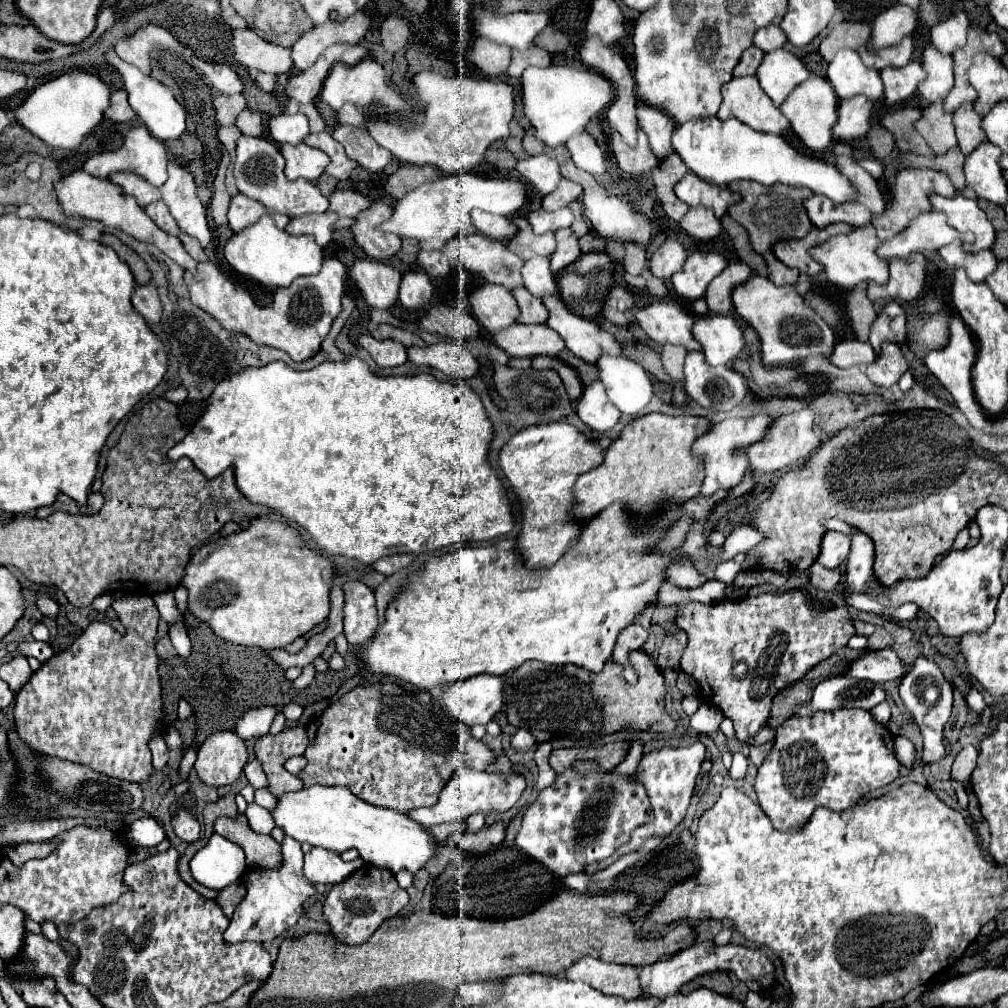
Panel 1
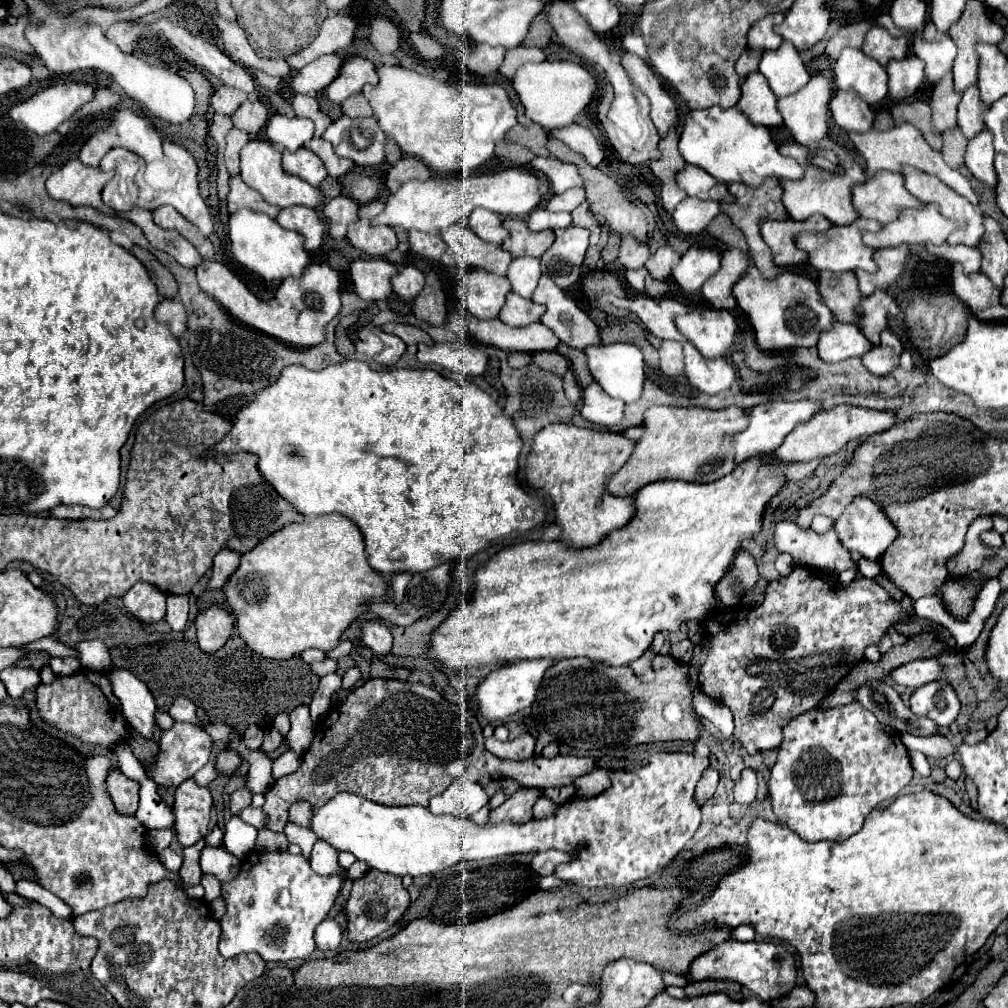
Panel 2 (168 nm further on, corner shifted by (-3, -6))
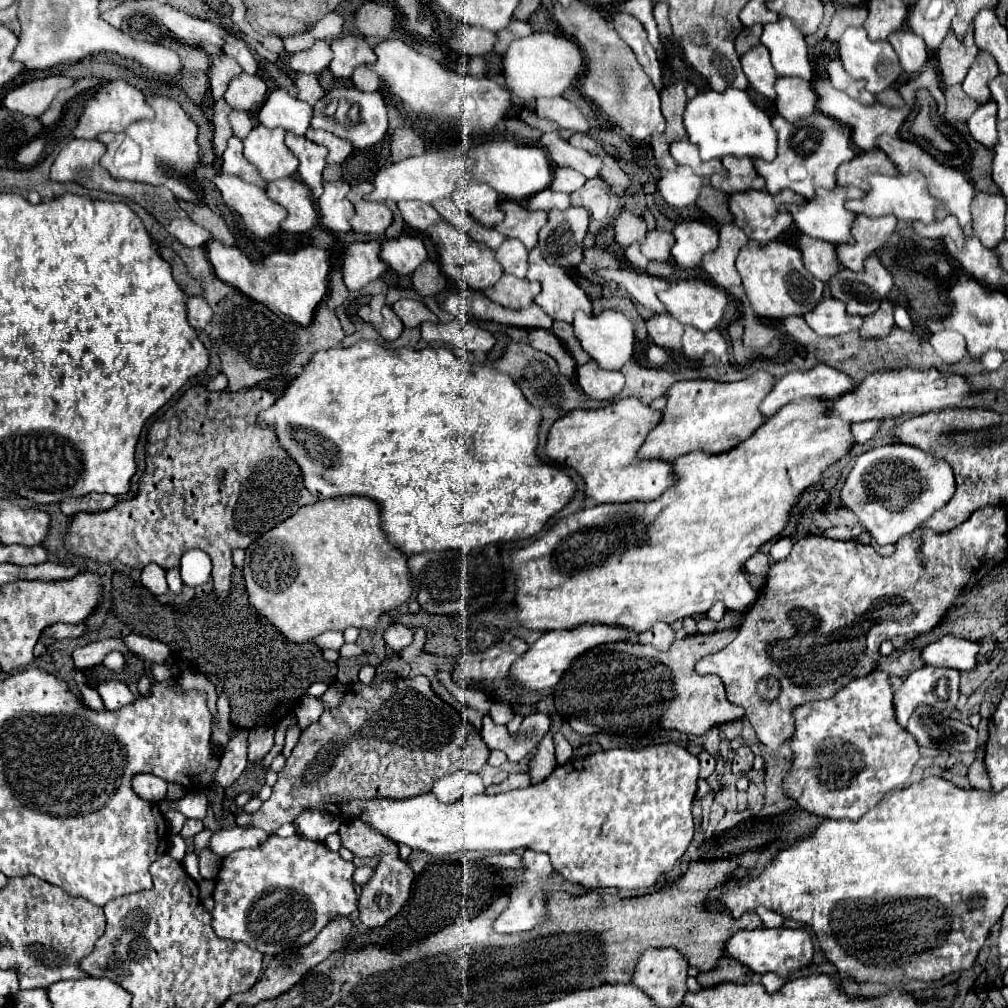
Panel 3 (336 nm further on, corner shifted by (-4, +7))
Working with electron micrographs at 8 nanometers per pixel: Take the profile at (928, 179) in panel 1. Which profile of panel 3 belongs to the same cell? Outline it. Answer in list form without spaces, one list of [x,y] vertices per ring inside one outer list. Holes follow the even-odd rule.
[[[875,148],[857,154],[849,162],[843,162],[835,172],[839,186],[857,186],[863,192],[869,190],[867,186],[869,174],[897,174],[897,168],[889,162],[889,158],[885,158],[883,150]]]

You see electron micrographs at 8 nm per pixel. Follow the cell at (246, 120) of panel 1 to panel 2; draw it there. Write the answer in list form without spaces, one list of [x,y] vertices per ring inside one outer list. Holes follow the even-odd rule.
[[[250,97],[248,101],[244,101],[236,111],[236,115],[232,115],[234,127],[240,131],[246,131],[250,137],[256,137],[260,129],[266,125],[266,121],[268,121],[268,111],[256,97]]]

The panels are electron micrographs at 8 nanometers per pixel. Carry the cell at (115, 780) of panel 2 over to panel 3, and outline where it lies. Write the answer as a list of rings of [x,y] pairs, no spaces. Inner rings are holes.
[[[141,774],[133,778],[133,790],[147,802],[161,802],[167,794],[167,782],[153,774]]]

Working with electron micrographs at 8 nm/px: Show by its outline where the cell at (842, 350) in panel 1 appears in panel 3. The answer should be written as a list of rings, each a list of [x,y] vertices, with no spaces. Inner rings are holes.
[[[823,298],[811,312],[803,314],[803,318],[819,336],[839,336],[859,328],[863,322],[861,316],[847,314],[845,304],[835,298]]]

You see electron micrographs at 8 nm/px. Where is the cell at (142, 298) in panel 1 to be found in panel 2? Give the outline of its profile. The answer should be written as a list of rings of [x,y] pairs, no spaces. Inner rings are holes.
[[[162,299],[156,309],[154,309],[154,317],[158,323],[166,325],[168,331],[178,337],[184,333],[186,327],[186,311],[180,303],[180,299]]]

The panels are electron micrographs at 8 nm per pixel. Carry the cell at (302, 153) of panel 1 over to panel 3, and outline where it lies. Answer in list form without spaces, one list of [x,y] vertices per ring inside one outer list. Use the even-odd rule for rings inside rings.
[[[287,132],[285,144],[299,160],[299,168],[297,168],[299,178],[311,188],[311,194],[317,200],[323,194],[321,174],[323,174],[325,156],[327,156],[325,146],[309,142],[305,136],[295,136],[293,132]]]

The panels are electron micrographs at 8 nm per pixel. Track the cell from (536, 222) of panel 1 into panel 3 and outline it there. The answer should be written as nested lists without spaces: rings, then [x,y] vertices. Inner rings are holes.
[[[545,188],[545,190],[533,194],[533,196],[527,200],[527,208],[529,208],[529,210],[549,212],[549,210],[553,210],[553,208],[557,208],[557,210],[567,210],[569,206],[571,206],[569,196],[563,194],[563,192],[553,192],[551,188]]]

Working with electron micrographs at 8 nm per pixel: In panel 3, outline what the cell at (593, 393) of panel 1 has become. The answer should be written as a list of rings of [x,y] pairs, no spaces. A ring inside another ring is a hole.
[[[589,360],[583,366],[577,366],[575,376],[583,392],[593,400],[615,398],[623,390],[623,384],[625,384],[625,378],[621,372],[601,370],[595,360]]]

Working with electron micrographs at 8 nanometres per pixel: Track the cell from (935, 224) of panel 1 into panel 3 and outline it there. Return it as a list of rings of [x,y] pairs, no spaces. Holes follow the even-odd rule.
[[[911,170],[909,174],[895,174],[895,176],[881,176],[873,174],[867,178],[869,180],[869,192],[861,200],[847,200],[845,206],[851,212],[859,214],[869,214],[869,216],[883,216],[883,214],[893,214],[899,220],[921,220],[925,224],[935,222],[935,208],[939,202],[927,192],[927,182],[925,178],[917,172]]]

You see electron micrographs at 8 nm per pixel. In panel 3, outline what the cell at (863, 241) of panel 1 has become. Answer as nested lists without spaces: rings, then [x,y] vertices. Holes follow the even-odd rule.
[[[837,186],[833,190],[819,190],[817,188],[813,198],[809,198],[803,204],[791,204],[789,212],[795,220],[795,226],[807,236],[813,236],[813,238],[819,238],[819,240],[825,240],[825,242],[831,242],[831,244],[853,242],[851,226],[855,222],[855,214],[845,208],[845,200],[847,198],[863,198],[863,194],[865,194],[863,190],[847,188],[847,186]]]

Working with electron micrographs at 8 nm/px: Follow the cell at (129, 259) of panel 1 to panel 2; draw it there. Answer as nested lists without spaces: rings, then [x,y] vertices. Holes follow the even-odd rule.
[[[132,247],[130,249],[130,253],[132,255],[136,255],[136,259],[148,269],[148,273],[150,273],[150,277],[152,277],[152,281],[154,281],[154,285],[156,285],[156,289],[158,289],[158,293],[162,295],[162,297],[172,297],[172,295],[176,295],[176,281],[174,281],[174,277],[172,277],[172,273],[150,253],[150,251],[146,251],[146,249],[142,249],[142,247]]]

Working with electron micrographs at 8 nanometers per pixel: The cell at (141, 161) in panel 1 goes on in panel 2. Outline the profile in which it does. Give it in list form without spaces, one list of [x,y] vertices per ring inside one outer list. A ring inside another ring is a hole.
[[[122,109],[118,111],[114,117],[112,117],[112,125],[94,133],[86,143],[84,147],[80,149],[80,161],[88,167],[100,167],[100,161],[102,157],[114,149],[114,147],[122,147],[126,151],[132,151],[136,155],[140,155],[140,159],[144,159],[144,163],[152,163],[152,161],[160,161],[164,159],[164,153],[162,153],[162,137],[158,135],[158,131],[154,129],[154,125],[150,125],[144,117],[136,115],[134,111],[130,109]]]

